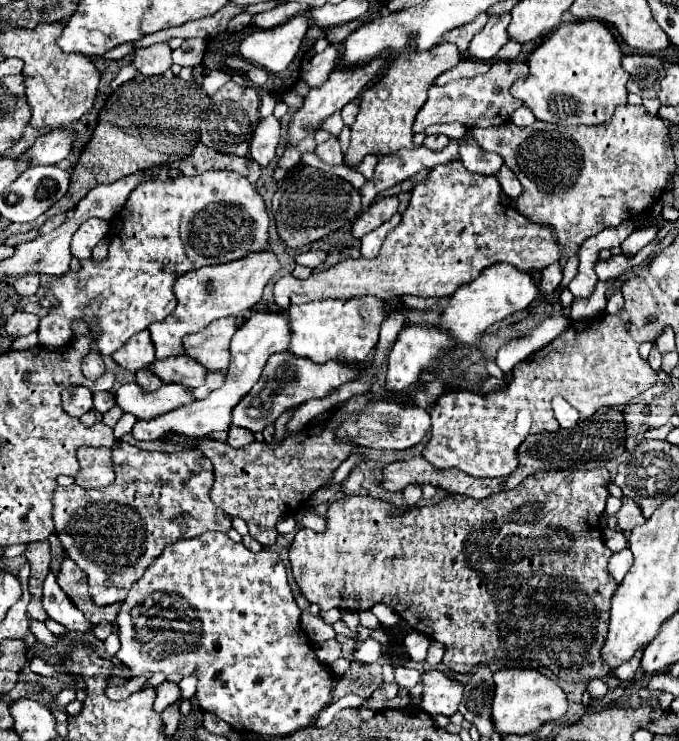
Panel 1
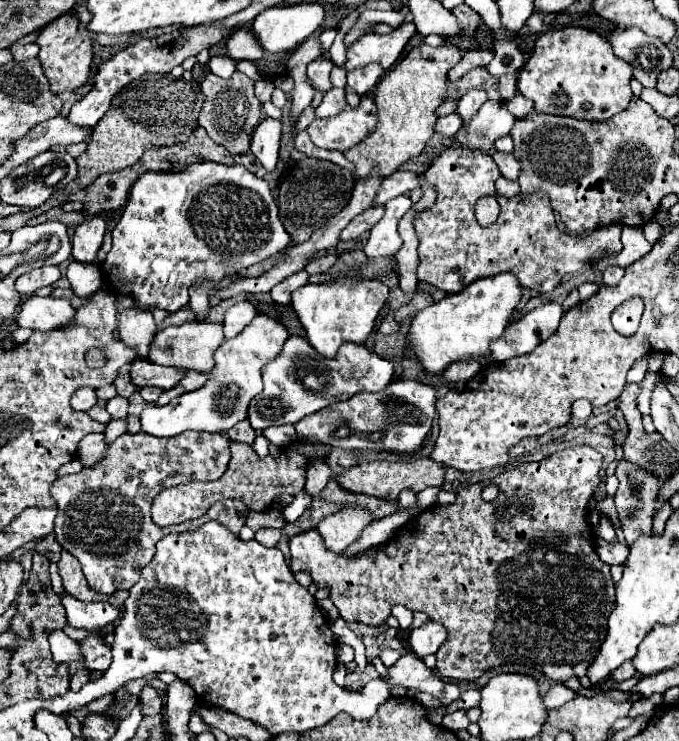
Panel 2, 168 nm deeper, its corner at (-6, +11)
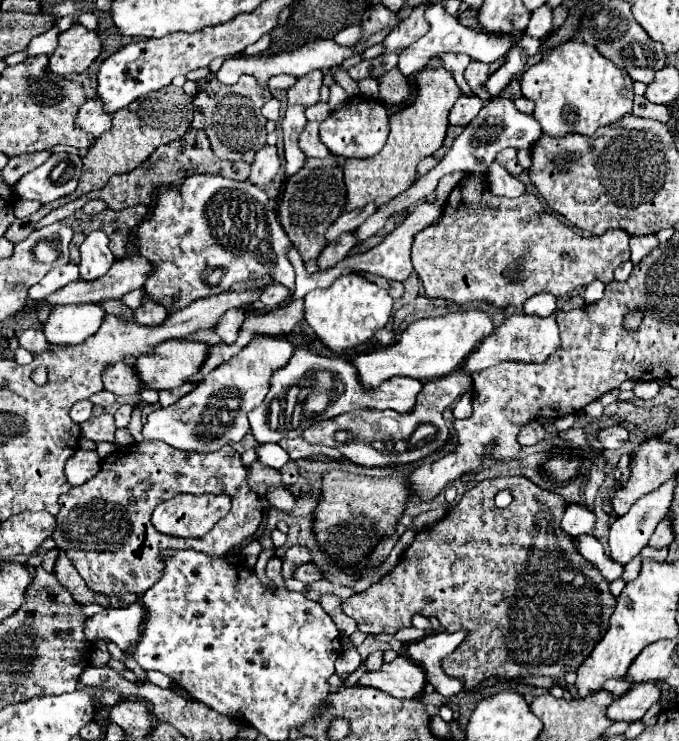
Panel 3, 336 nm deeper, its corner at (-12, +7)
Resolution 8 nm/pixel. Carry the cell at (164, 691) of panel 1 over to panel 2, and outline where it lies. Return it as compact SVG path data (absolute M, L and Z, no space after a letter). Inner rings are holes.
M144 686L142 692L140 692L140 698L144 702L142 706L142 714L144 716L154 716L154 714L160 714L164 710L164 700L162 700L162 694L152 688L152 686Z

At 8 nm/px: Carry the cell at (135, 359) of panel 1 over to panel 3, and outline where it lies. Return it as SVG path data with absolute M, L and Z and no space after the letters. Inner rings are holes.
M144 294L144 302L140 308L134 310L134 322L138 324L144 324L144 326L156 326L156 324L162 324L166 320L168 312L162 304L156 304L150 296Z

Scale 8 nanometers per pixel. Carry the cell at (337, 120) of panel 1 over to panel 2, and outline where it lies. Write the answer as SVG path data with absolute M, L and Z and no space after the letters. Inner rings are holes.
M332 88L324 94L322 104L316 108L316 116L336 116L346 108L346 92L344 88Z

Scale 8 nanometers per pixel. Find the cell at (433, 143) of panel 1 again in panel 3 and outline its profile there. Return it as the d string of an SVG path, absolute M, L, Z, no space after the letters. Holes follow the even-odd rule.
M470 94L470 96L460 96L460 100L456 100L456 104L454 104L454 108L452 108L452 112L450 112L450 124L454 124L454 126L466 126L466 124L470 124L476 116L478 116L478 112L480 112L480 108L484 106L484 102L478 98L478 96L474 96L474 94Z

